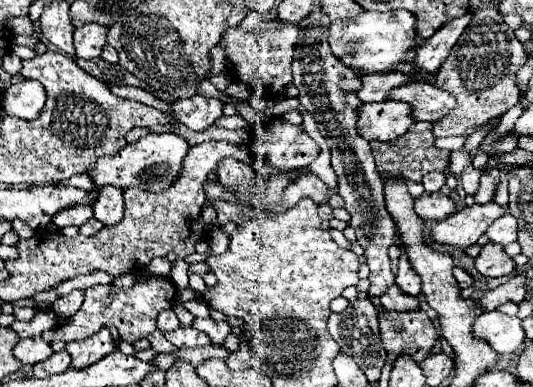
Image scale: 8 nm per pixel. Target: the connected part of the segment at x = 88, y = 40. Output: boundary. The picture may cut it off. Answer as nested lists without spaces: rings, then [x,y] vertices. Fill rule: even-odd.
[[[84,24],[80,28],[74,28],[76,56],[86,60],[98,58],[106,44],[106,32],[108,28],[102,24]]]

